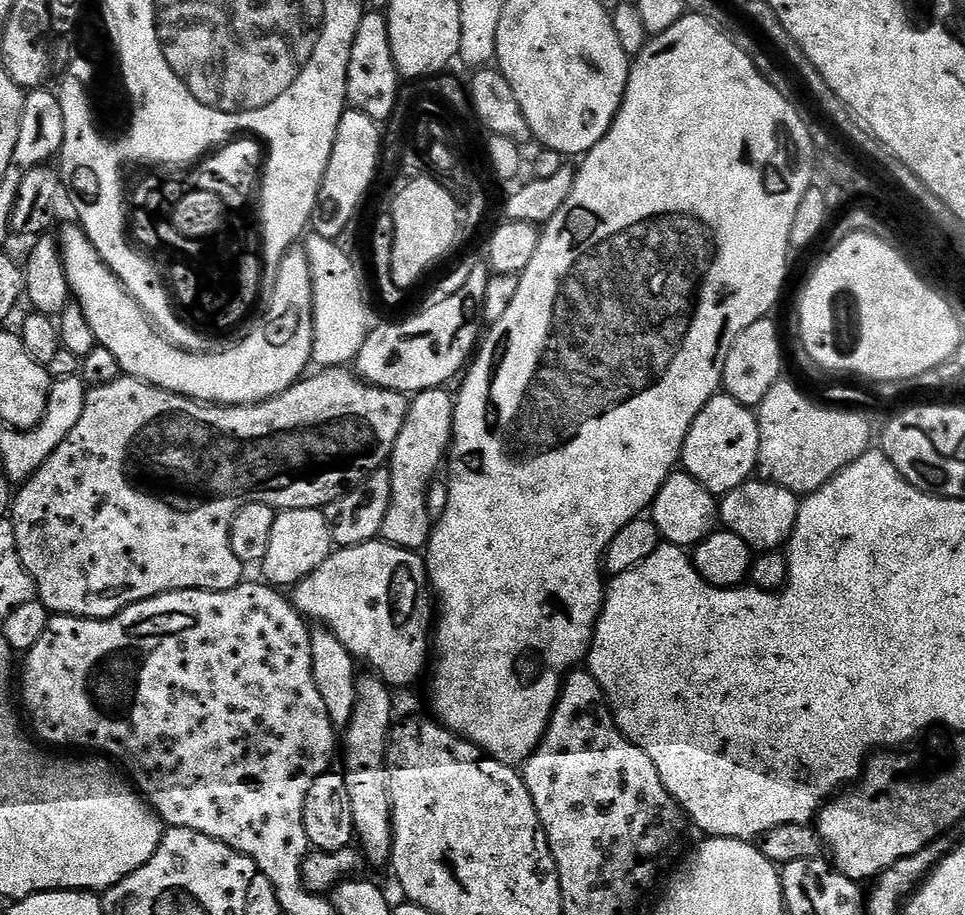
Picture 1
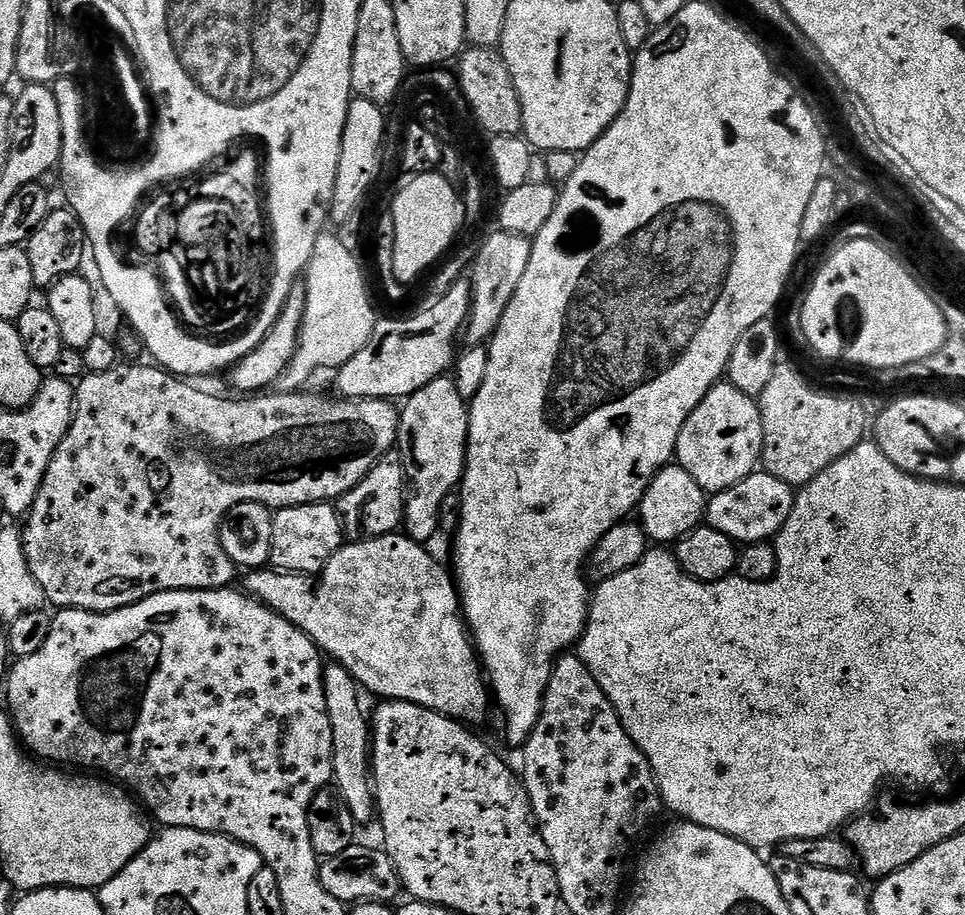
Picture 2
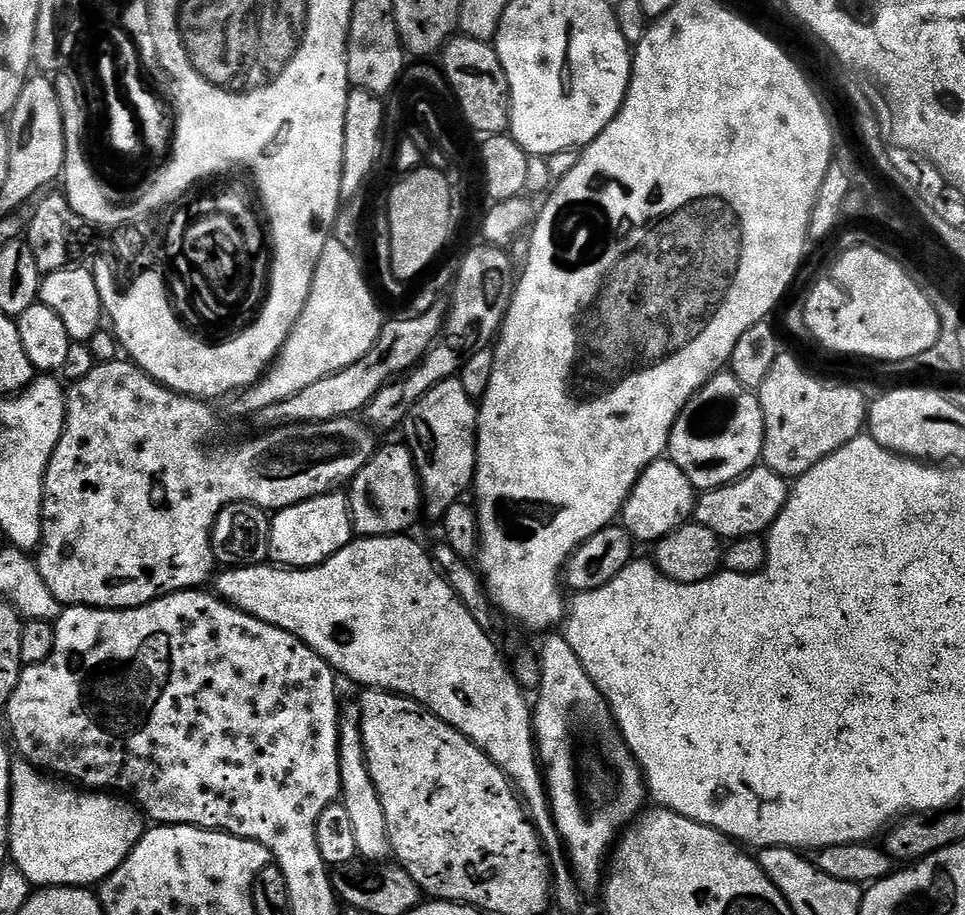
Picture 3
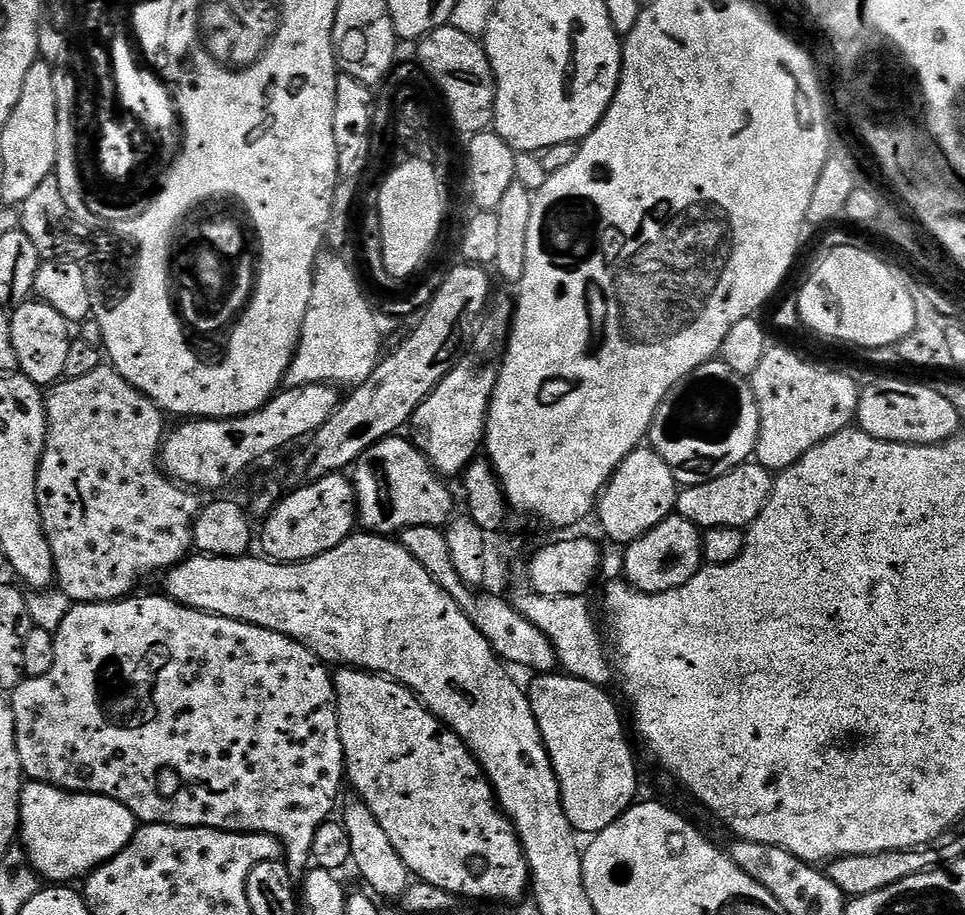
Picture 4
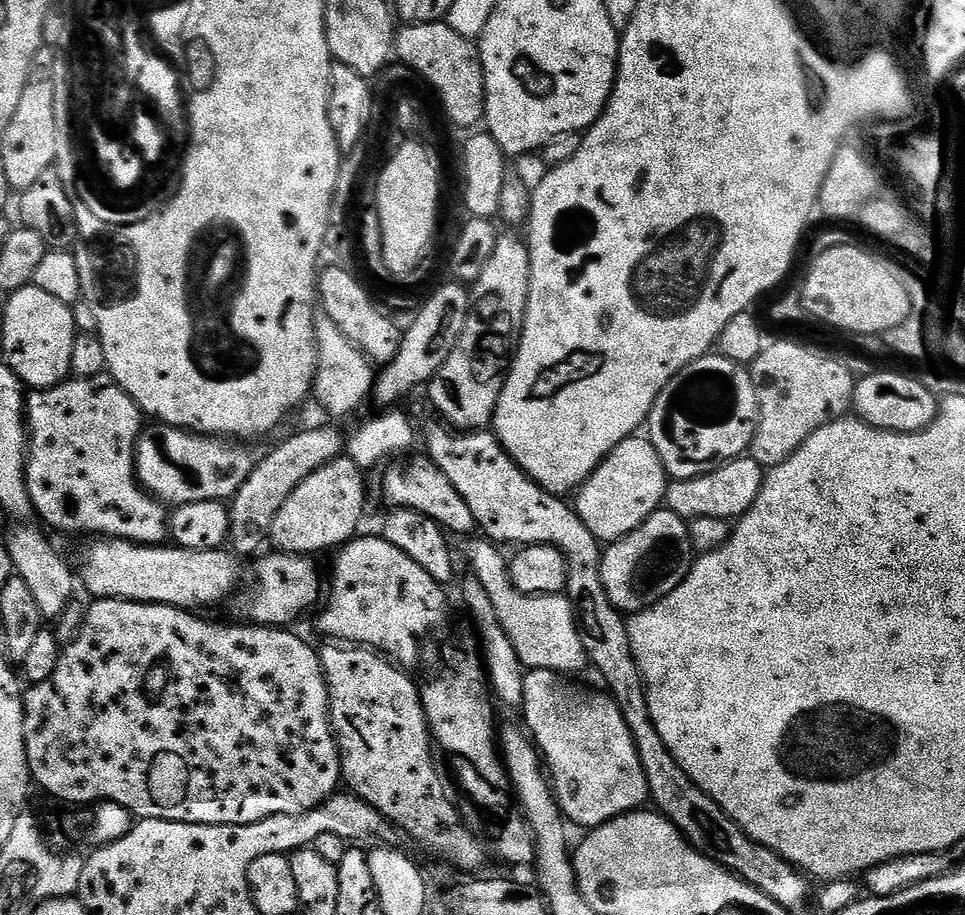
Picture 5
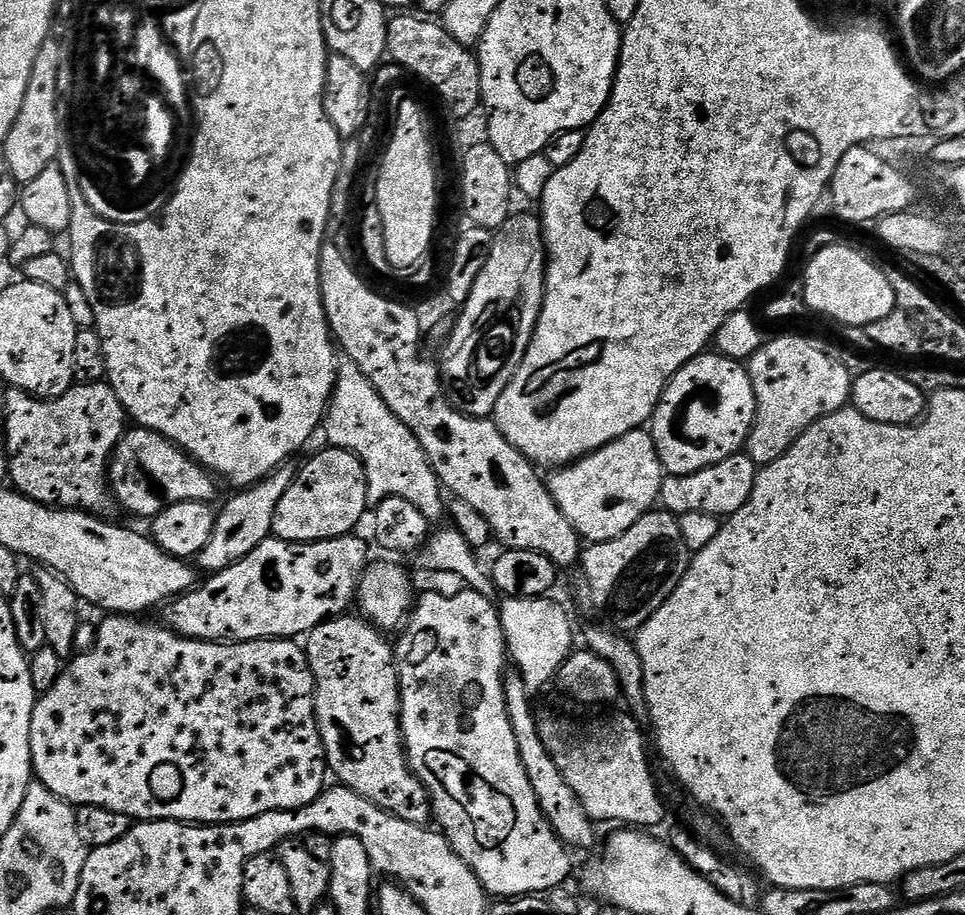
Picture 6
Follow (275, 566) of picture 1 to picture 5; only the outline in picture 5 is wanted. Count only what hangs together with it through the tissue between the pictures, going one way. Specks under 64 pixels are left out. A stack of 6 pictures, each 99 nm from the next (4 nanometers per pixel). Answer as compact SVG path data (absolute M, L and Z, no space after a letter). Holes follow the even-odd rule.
M341 458L332 460L325 468L320 468L310 478L306 478L306 482L298 485L294 494L290 494L286 502L282 502L282 510L278 510L272 523L270 544L273 545L271 547L278 552L288 552L291 556L309 558L315 557L317 555L315 552L330 551L331 553L333 550L343 548L361 531L360 523L364 520L364 476L365 473L352 459Z

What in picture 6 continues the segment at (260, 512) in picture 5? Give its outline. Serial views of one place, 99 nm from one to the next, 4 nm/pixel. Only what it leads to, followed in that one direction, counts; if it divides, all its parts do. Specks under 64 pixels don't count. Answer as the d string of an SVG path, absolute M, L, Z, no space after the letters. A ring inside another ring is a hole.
M292 466L277 468L251 488L232 494L236 496L230 497L225 502L224 509L216 512L214 534L210 534L210 542L206 542L206 546L200 551L198 563L205 568L205 573L221 572L234 566L234 562L246 558L250 550L254 550L263 540L272 536L274 510L278 510L278 502L282 502L282 494L286 494L296 474L297 469Z

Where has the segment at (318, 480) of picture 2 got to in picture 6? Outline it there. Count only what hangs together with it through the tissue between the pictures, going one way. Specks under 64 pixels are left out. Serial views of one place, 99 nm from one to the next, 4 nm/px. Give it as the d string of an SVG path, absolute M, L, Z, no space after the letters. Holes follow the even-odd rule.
M107 382L98 384L78 384L73 383L66 394L62 394L56 400L41 400L31 396L29 392L23 392L17 388L8 388L4 396L4 440L3 447L8 450L8 476L11 487L23 496L29 496L34 502L47 504L49 508L74 508L77 512L90 512L93 514L108 514L114 508L114 497L110 487L110 461L113 452L116 451L118 442L123 438L126 431L126 413L122 402L118 402L118 394L114 394L112 385Z

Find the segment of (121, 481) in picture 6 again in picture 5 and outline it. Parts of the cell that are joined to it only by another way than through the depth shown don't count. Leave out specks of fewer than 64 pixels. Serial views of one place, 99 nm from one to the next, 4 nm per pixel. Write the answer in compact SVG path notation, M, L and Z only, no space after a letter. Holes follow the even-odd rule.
M157 427L157 432L145 431L136 445L136 478L144 491L155 496L165 506L179 506L194 502L222 500L231 502L253 470L256 469L258 456L251 452L251 447L228 438L201 436L183 428Z

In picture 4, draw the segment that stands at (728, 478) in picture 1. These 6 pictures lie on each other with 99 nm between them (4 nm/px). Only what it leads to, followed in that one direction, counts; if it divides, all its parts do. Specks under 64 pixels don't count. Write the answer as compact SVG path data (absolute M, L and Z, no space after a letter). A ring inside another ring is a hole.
M717 358L694 370L684 381L682 391L684 393L680 397L677 395L671 402L661 404L650 429L651 447L664 459L666 466L670 466L677 485L710 482L734 470L739 464L749 463L760 437L758 402L754 398L751 383L745 377L734 374L734 370L730 370L723 359Z

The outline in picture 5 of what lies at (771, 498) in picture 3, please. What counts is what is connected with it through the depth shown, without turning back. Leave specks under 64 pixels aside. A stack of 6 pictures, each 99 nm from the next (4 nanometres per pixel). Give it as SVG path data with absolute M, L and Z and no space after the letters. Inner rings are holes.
M741 458L707 472L705 476L678 480L668 487L666 497L667 511L678 514L689 522L698 518L722 518L729 522L746 515L754 506L758 494L764 485L765 469L760 467L757 460Z

